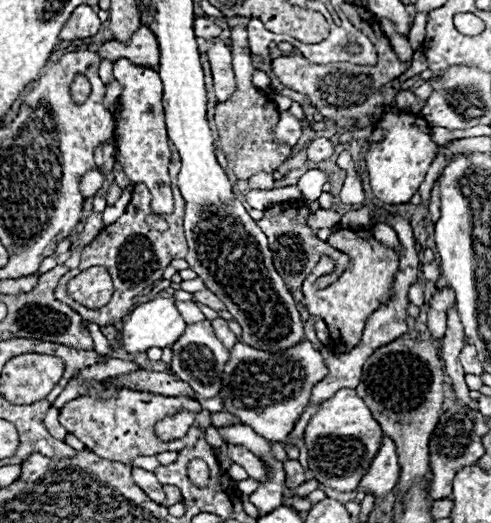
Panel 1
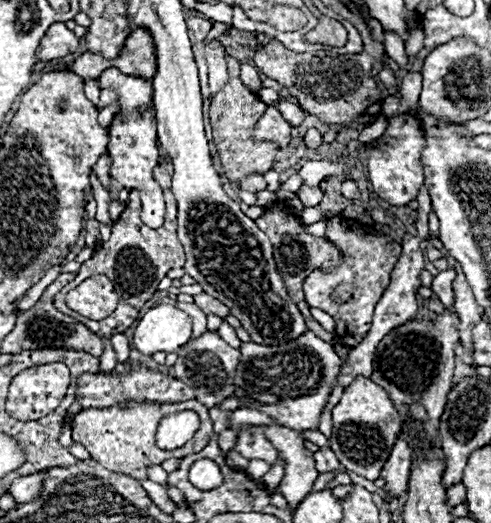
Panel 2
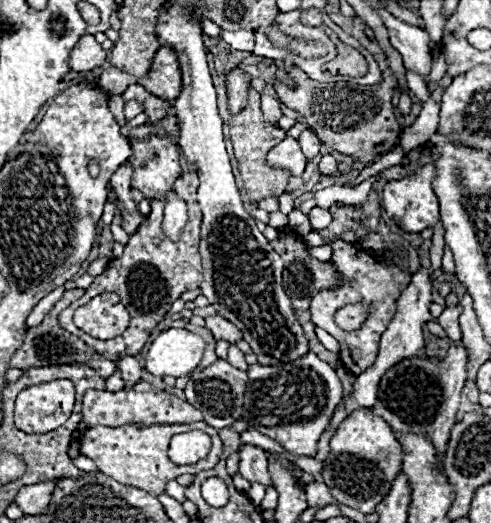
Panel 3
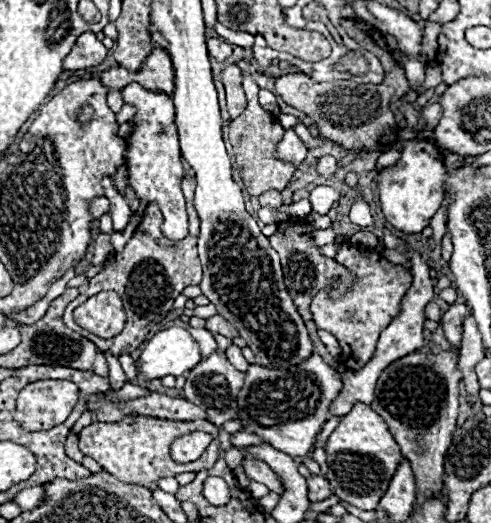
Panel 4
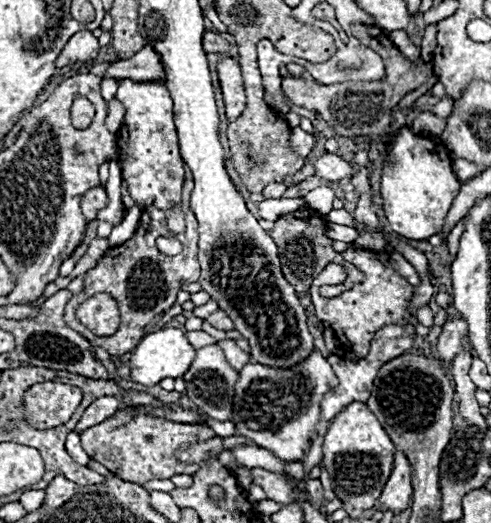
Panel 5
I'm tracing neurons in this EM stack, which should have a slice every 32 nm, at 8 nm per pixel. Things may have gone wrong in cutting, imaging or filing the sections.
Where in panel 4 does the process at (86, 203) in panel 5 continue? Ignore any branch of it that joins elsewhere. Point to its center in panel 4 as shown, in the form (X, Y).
(100, 206)

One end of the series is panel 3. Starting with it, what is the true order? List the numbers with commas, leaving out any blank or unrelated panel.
3, 2, 4, 1, 5

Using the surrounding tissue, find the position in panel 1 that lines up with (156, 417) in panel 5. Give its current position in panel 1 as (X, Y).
(140, 388)

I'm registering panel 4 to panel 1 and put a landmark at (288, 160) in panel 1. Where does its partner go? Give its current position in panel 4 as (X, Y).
(296, 175)

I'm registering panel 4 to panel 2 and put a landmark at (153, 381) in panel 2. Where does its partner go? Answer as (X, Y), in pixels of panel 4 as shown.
(164, 402)

